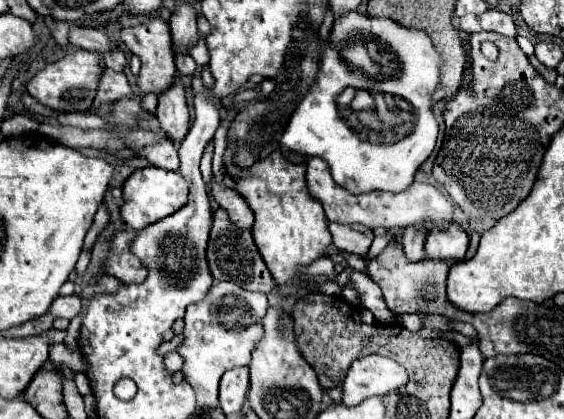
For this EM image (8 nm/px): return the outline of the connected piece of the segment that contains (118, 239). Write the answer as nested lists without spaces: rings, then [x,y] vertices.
[[[120,232],[114,236],[112,242],[112,250],[104,262],[106,272],[110,272],[112,276],[116,276],[118,280],[126,282],[126,284],[140,284],[146,280],[146,268],[138,262],[138,258],[134,258],[128,250],[128,244],[132,242],[134,232]]]

